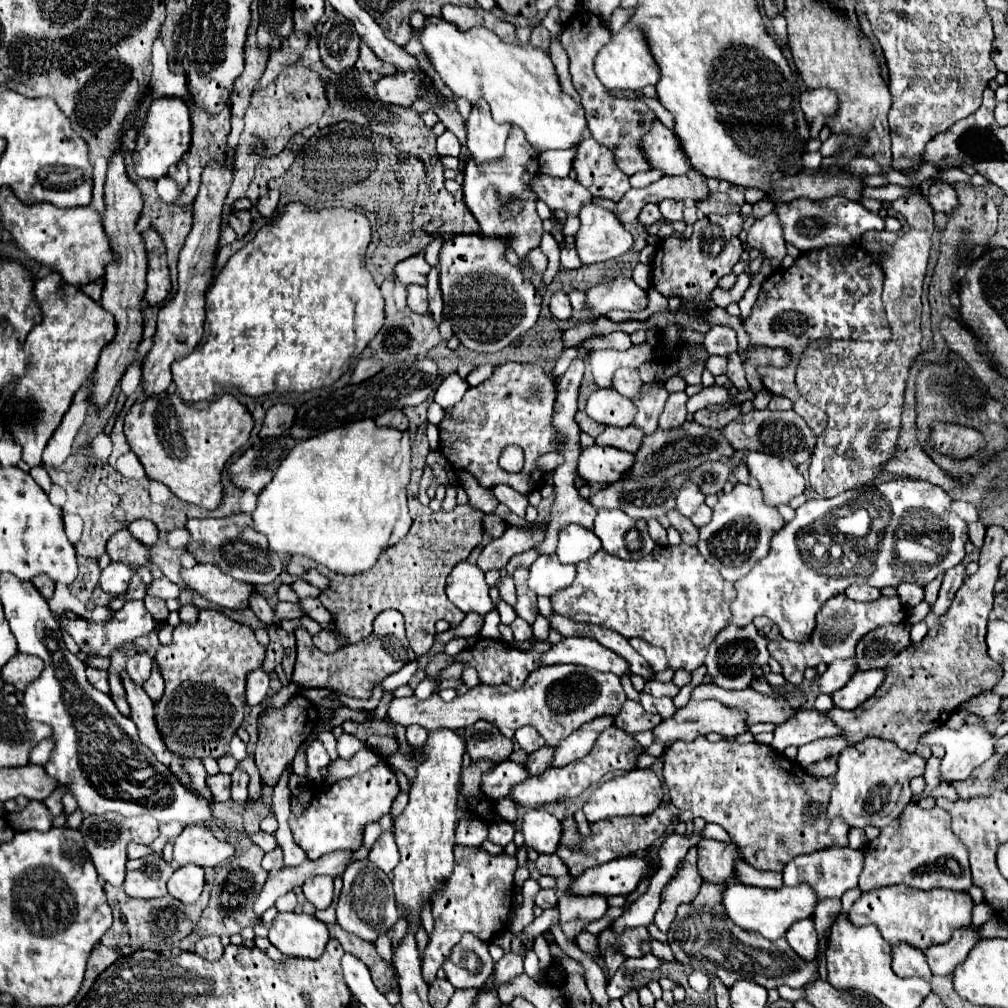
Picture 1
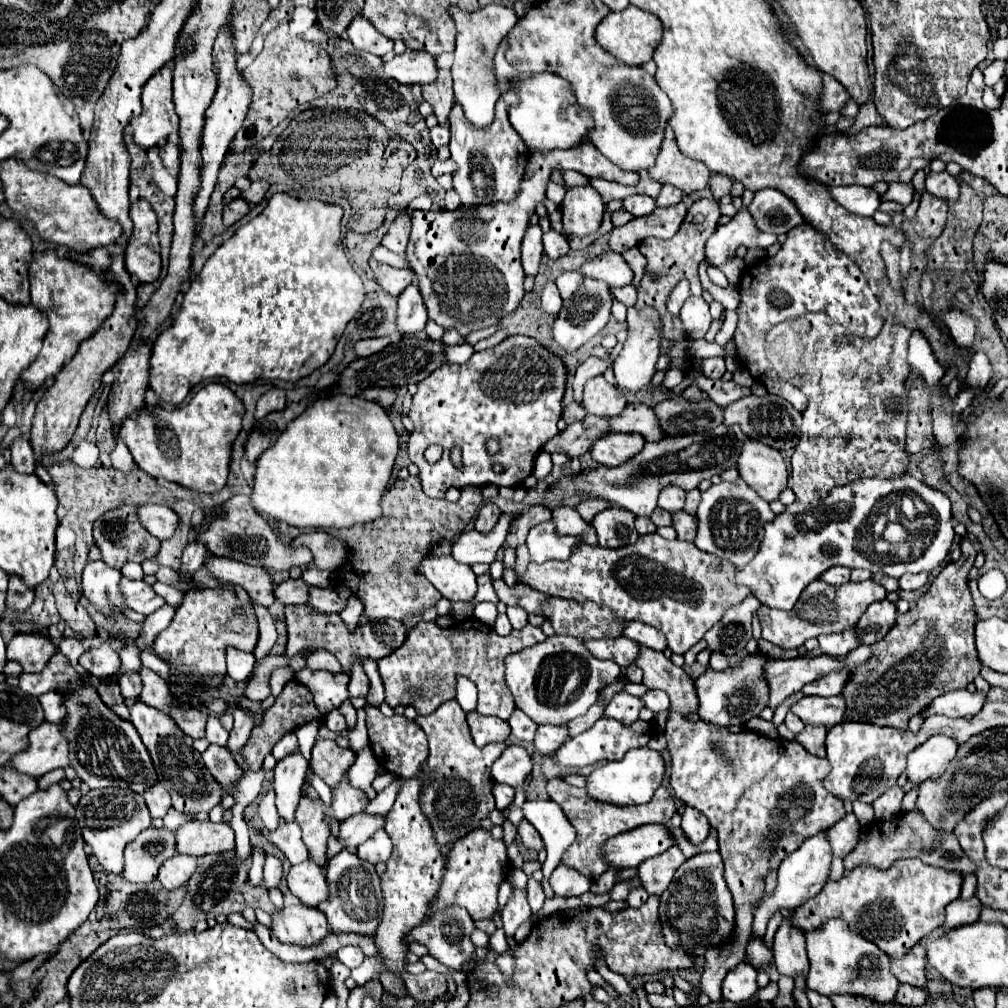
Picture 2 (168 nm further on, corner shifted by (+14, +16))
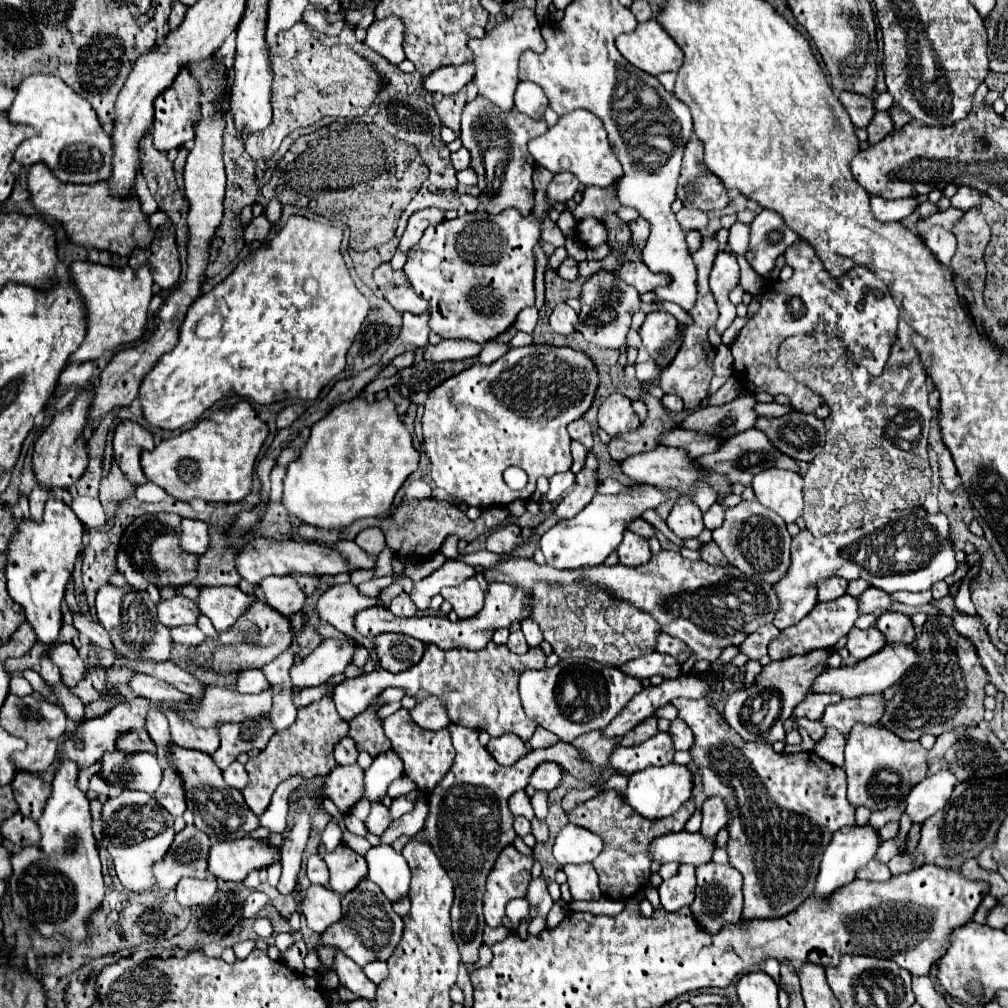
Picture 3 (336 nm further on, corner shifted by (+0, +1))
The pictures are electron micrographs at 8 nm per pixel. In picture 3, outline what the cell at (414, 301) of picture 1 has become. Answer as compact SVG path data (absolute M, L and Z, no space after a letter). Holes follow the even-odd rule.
M381 263L375 271L373 271L373 279L377 283L377 287L383 291L383 297L389 301L389 305L399 311L399 313L425 313L427 311L427 301L421 299L407 275L403 273L403 269L393 269L391 263Z

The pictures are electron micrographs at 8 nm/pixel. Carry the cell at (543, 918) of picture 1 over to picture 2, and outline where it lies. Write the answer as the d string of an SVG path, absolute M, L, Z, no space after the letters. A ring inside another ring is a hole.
M525 800L523 816L541 834L547 852L541 871L545 878L557 868L561 854L575 840L575 830L553 800Z

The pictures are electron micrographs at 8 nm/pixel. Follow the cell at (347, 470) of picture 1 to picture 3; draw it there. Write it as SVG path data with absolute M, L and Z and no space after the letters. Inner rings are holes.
M355 397L351 401L335 405L323 419L319 419L311 427L311 437L301 451L301 457L287 467L285 489L283 489L283 505L287 511L301 519L303 523L335 529L351 525L355 519L377 517L391 509L393 497L405 479L417 471L419 453L411 443L411 435L403 425L401 417L395 411L391 399L383 401L365 401L363 397Z

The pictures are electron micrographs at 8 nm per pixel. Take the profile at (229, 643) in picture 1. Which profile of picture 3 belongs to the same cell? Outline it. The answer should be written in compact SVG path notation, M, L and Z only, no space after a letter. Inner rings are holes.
M257 601L243 617L239 617L239 621L229 631L219 635L219 641L207 639L205 643L191 647L191 657L199 657L203 663L217 671L241 671L249 667L263 667L265 663L273 661L277 655L287 651L287 647L291 647L293 639L295 635L289 617L281 615L267 603Z

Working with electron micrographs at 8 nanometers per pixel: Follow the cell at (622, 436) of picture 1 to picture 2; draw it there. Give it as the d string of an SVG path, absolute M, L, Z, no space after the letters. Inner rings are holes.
M641 402L629 404L619 416L607 418L607 422L613 432L637 432L647 442L655 442L661 438L661 428L653 414L653 408Z

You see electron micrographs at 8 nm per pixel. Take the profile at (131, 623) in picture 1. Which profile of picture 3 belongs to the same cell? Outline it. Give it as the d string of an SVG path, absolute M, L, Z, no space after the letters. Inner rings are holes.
M175 595L173 599L163 599L157 605L157 617L163 625L167 627L177 627L177 625L195 625L201 611L195 607L193 599Z

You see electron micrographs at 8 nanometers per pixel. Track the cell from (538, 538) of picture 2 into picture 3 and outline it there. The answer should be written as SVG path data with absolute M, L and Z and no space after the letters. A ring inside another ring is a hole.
M633 483L619 495L597 493L581 513L571 519L565 519L563 523L557 523L547 533L543 533L539 545L547 565L555 569L581 569L601 565L607 555L621 543L627 525L639 519L647 509L657 509L665 501L667 495L661 489L643 483Z

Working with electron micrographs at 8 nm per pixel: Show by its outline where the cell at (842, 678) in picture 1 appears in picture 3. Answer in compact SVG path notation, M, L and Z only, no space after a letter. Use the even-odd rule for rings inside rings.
M871 625L871 627L865 629L865 631L853 627L853 629L851 629L851 635L847 635L847 649L849 649L853 661L861 661L861 659L871 657L873 653L881 651L881 647L883 647L885 643L887 643L887 641L883 639L881 631L879 631L875 625Z

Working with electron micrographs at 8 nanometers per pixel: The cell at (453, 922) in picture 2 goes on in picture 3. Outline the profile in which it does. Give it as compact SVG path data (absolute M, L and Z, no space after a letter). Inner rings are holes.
M449 725L449 733L453 739L457 757L453 761L451 771L429 793L431 813L427 817L423 831L407 839L395 839L391 847L395 847L395 851L401 851L411 839L421 839L423 843L431 843L431 849L435 851L441 865L445 867L445 871L455 883L455 901L451 907L453 939L459 945L461 961L475 965L479 959L477 951L483 943L483 927L485 927L483 909L481 909L485 881L491 867L495 865L495 857L499 857L499 853L507 845L511 845L517 837L515 829L511 827L515 817L507 805L509 797L525 789L529 785L527 779L531 777L531 771L535 771L535 767L545 761L559 763L569 775L573 775L579 781L585 781L591 787L599 787L603 779L601 779L601 769L591 767L587 759L579 759L579 751L575 751L571 743L559 741L547 749L533 749L531 753L521 757L515 765L503 767L495 763L495 759L491 759L491 753L483 745L479 745L475 729Z

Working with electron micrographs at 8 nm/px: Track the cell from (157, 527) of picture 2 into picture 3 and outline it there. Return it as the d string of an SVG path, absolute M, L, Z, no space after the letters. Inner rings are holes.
M183 519L183 523L181 523L181 545L183 545L185 551L193 551L197 555L207 553L211 549L207 523Z

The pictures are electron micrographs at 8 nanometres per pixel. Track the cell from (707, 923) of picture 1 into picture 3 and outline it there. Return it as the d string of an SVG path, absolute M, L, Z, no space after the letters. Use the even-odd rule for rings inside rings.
M705 863L703 867L697 867L697 897L691 905L691 911L697 919L697 923L715 933L725 923L737 923L741 919L743 909L743 893L741 893L741 875L731 865L719 865L719 863Z

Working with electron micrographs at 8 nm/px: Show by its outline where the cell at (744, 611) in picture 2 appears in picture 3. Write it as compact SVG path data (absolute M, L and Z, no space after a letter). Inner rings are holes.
M763 625L755 633L751 633L743 643L741 643L741 653L747 655L749 659L761 659L767 655L767 645L779 637L779 629L775 625Z

